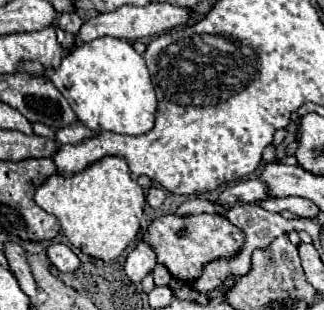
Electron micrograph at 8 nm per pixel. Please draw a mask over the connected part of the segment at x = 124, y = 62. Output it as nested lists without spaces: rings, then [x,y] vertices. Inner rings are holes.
[[[96,38],[68,52],[58,70],[50,70],[50,80],[68,100],[78,120],[98,132],[140,136],[154,128],[156,94],[144,58],[120,38]]]

